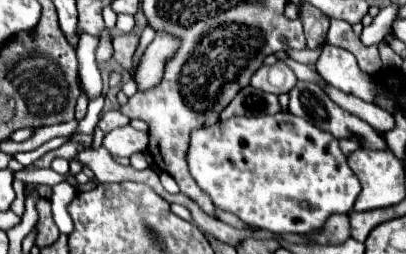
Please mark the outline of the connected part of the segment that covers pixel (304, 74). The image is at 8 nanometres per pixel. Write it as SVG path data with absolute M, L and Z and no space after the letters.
M283 58L287 64L291 64L293 72L297 74L299 80L307 80L307 82L313 82L313 84L319 84L319 86L327 86L327 82L315 72L313 66L309 64L301 64L301 62L295 62L295 60L289 60L289 58Z

